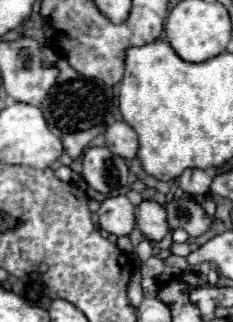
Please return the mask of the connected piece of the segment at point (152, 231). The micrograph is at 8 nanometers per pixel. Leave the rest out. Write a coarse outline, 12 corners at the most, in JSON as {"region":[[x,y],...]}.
{"region":[[144,200],[138,228],[150,242],[168,234],[166,210]]}

